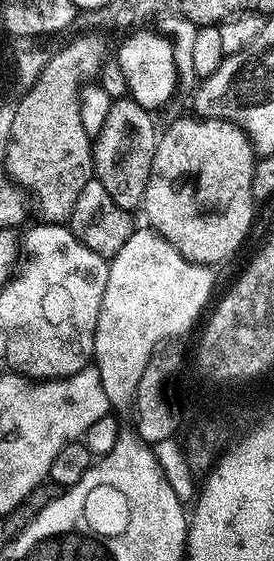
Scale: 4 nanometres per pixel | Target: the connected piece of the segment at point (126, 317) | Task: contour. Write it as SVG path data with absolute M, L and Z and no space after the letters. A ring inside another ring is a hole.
M149 227L135 228L134 234L128 239L128 243L124 243L124 247L120 247L120 251L115 253L110 261L110 270L108 271L108 283L104 287L104 299L100 307L100 315L96 323L96 335L94 336L94 355L92 358L93 364L100 371L100 383L104 383L104 395L108 395L108 403L111 410L126 409L135 404L138 388L140 387L140 379L144 375L144 367L148 367L148 359L152 355L152 351L156 347L156 343L160 343L169 337L181 338L182 333L186 333L198 321L198 316L202 313L202 308L210 301L210 292L214 289L214 273L213 268L205 265L191 265L190 262L185 261L178 249L172 247L172 243L168 243L160 236L159 233L154 232Z

